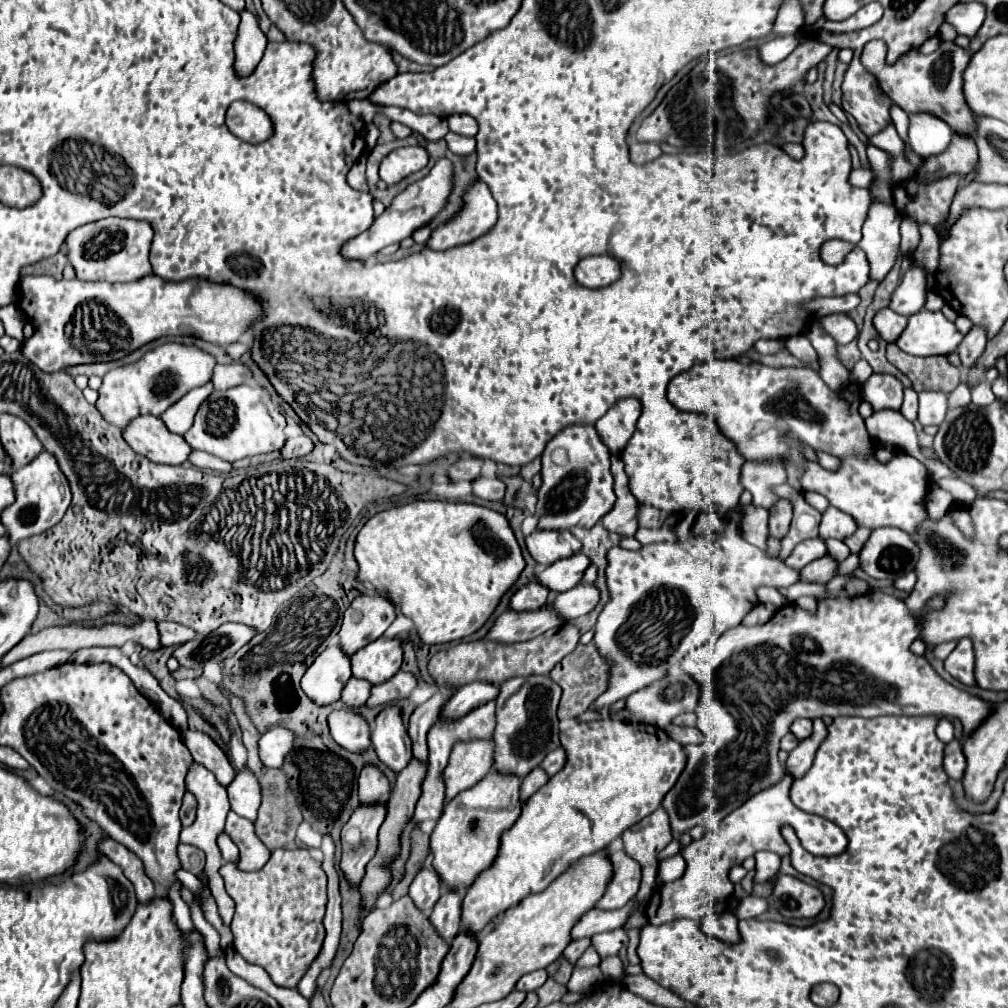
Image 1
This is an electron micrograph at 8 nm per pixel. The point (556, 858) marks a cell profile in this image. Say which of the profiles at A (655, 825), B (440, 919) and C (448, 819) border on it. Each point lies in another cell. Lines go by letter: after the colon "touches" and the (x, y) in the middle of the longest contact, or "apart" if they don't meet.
A: touches (641, 819)
B: touches (460, 911)
C: touches (498, 849)

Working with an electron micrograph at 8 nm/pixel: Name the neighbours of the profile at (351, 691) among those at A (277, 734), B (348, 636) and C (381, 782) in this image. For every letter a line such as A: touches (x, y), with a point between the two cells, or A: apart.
A: apart
B: apart
C: apart

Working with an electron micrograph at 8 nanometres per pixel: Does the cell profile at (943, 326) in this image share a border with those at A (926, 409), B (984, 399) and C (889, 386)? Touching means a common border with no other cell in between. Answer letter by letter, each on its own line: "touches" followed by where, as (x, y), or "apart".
A: apart
B: apart
C: apart

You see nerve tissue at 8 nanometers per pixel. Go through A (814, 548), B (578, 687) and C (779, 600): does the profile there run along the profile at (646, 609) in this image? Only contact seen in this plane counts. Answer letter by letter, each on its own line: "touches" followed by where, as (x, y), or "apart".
A: touches (790, 567)
B: touches (609, 671)
C: touches (765, 586)

